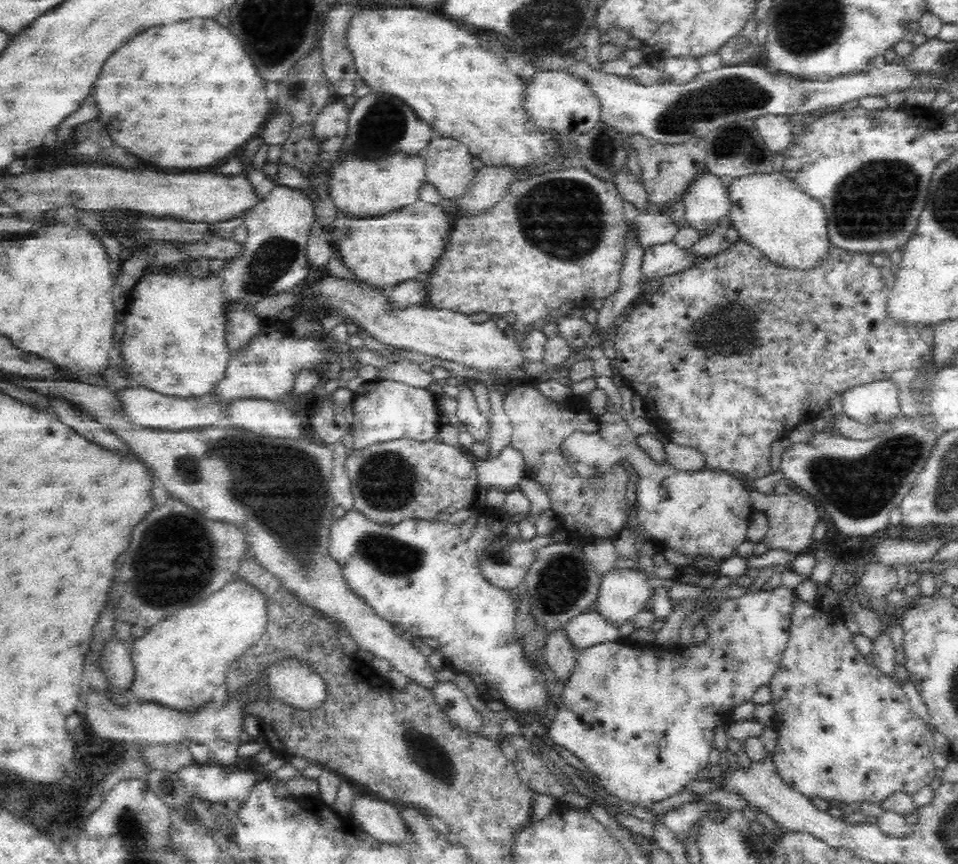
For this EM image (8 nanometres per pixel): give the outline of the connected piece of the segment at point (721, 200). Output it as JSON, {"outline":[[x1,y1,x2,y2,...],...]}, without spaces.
{"outline":[[707,173,700,176,681,196,684,226,696,230,698,238,720,231,720,218,727,213,727,202,722,190,718,175]]}

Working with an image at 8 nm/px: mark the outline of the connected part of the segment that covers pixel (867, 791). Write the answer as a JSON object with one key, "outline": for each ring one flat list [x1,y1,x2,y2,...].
{"outline":[[792,590,787,598,787,639,786,646,779,654,778,664,774,667,767,680,767,686,771,690,770,702,774,707,772,716,772,727,776,731,776,748,774,748,775,773,782,785,794,793,802,795,806,799,812,800,838,800,838,802,872,802,880,804,886,802,894,794,913,794,922,789,926,784,935,778,935,770,931,764,932,751,926,747,925,736,927,727,924,722,914,713,906,692,897,680,886,676,878,667,874,665,871,658,862,654,856,646,854,635,844,624,844,614,841,609,834,608,832,602,822,600,814,596,812,600,804,600,798,592]]}

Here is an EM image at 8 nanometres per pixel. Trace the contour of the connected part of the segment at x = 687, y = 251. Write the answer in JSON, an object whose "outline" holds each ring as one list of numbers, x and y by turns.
{"outline":[[669,241,644,252,642,272,653,278,685,272,708,265,714,256,714,254,692,250,690,246,682,246,678,242]]}

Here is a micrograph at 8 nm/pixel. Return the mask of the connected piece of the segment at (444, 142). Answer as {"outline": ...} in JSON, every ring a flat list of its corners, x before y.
{"outline":[[436,135,423,152,425,180,438,190,441,200,452,202,464,196,476,168,472,164,474,154,457,140]]}

